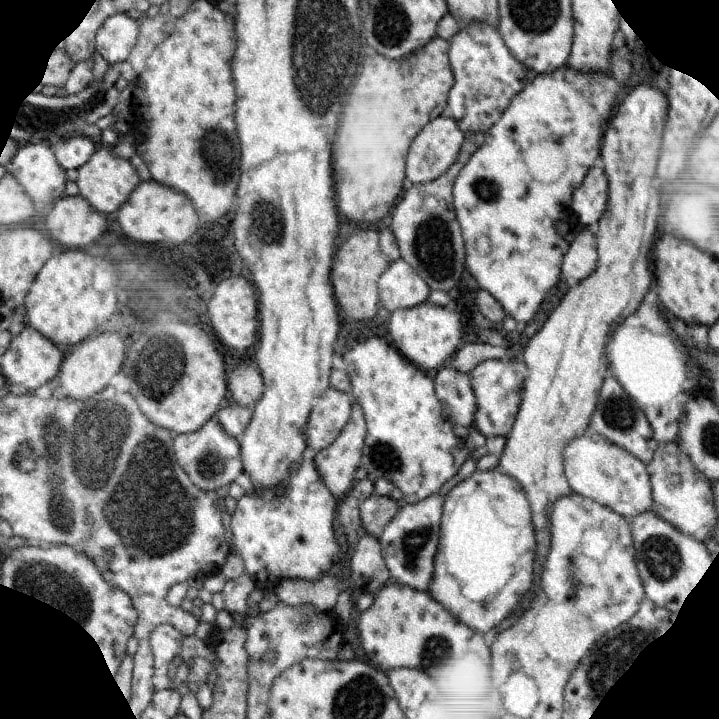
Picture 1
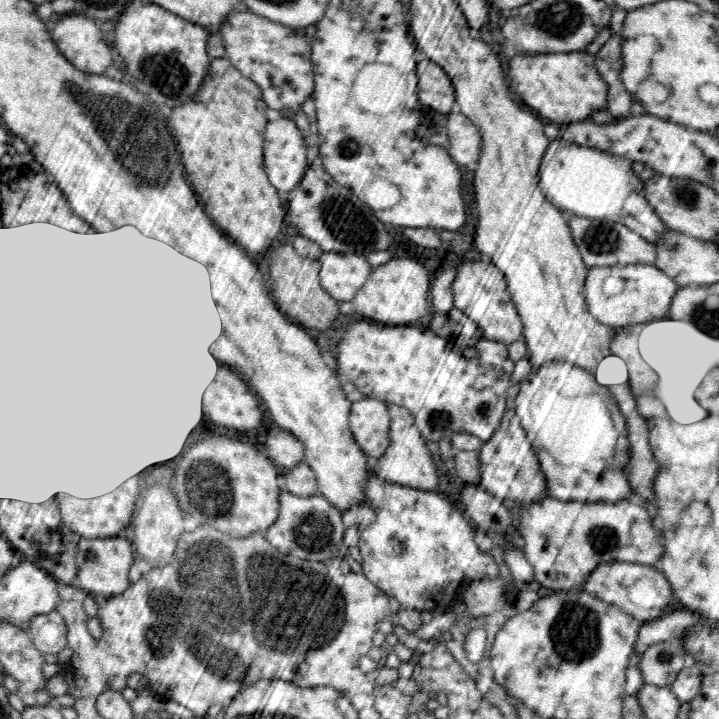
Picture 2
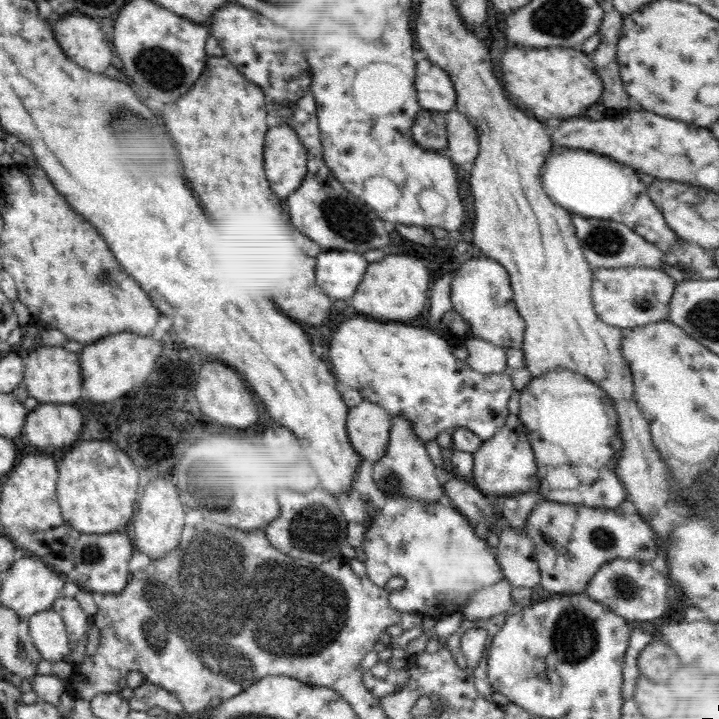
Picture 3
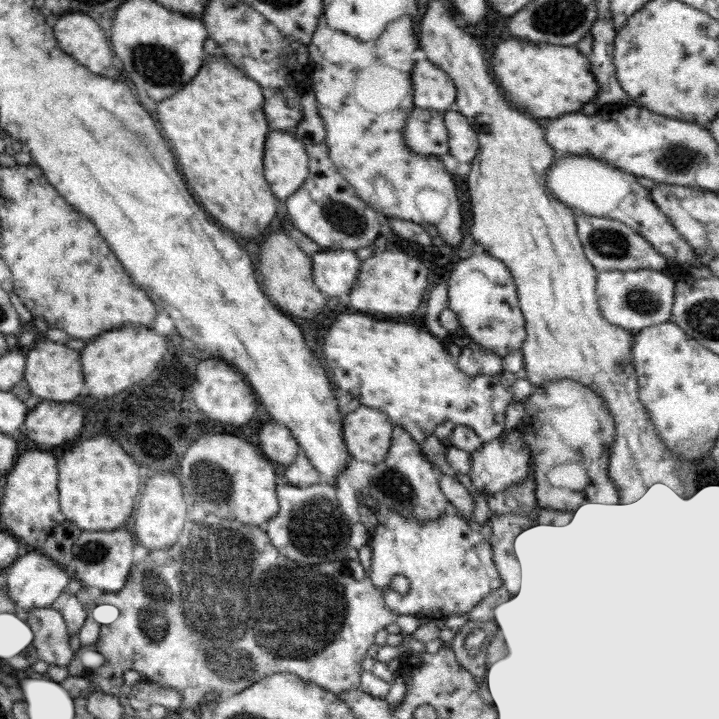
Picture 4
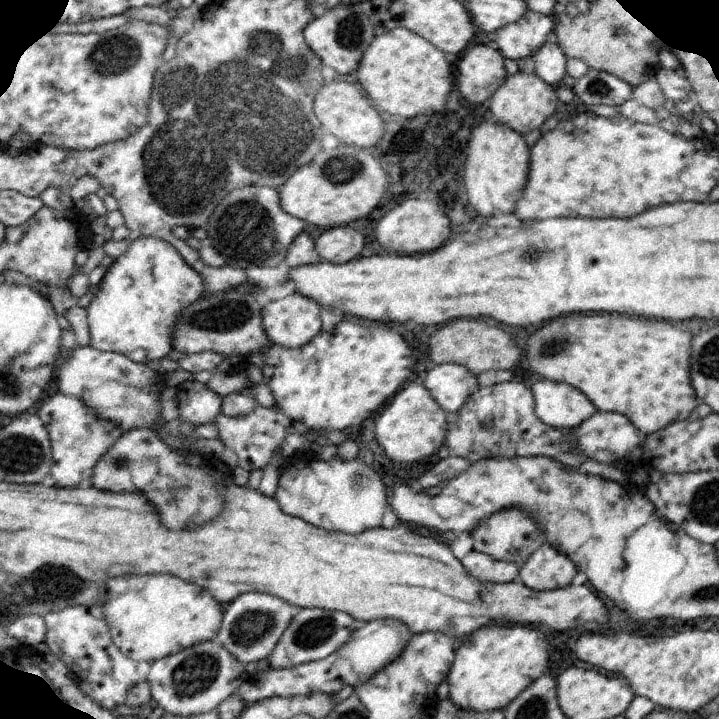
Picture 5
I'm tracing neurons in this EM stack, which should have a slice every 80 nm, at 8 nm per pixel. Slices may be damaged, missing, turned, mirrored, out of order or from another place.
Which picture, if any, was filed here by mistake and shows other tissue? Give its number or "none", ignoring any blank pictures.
none

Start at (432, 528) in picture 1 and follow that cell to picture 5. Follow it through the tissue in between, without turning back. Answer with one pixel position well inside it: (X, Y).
(196, 404)

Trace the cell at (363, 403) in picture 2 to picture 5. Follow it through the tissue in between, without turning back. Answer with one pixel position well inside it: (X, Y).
(291, 320)

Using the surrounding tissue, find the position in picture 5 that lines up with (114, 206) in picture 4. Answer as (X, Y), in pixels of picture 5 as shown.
(624, 242)

